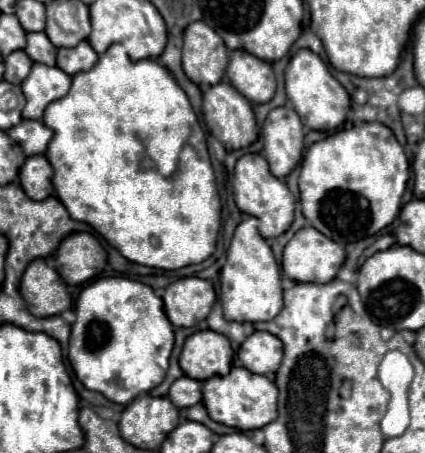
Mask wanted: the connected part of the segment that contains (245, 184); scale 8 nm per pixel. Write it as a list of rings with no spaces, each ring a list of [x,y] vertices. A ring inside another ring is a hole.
[[[245,154],[237,160],[235,176],[233,176],[233,194],[239,210],[259,220],[259,234],[263,238],[281,236],[291,226],[295,212],[295,196],[289,192],[289,188],[283,182],[279,182],[269,172],[267,160],[261,154]]]

